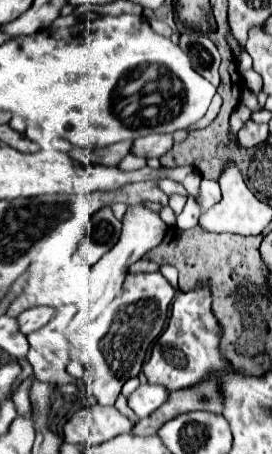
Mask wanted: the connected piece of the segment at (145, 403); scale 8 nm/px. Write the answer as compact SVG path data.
M140 385L130 397L128 397L128 407L142 419L142 417L148 417L154 409L158 409L164 399L168 399L168 391L164 391L162 387L156 387L156 385Z

